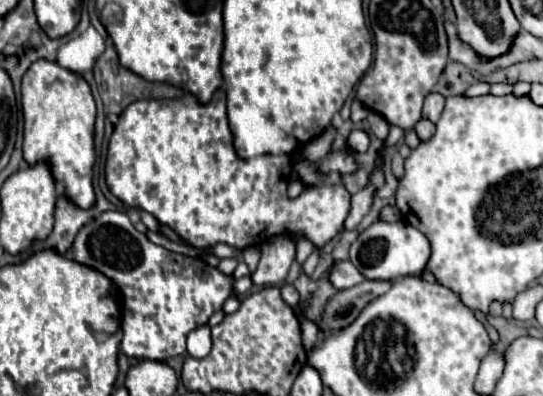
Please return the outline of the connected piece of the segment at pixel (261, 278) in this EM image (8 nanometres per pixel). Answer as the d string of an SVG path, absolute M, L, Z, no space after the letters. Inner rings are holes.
M275 236L273 240L257 244L261 250L261 260L257 270L251 274L255 286L275 286L283 282L291 262L295 260L295 244L289 236Z

